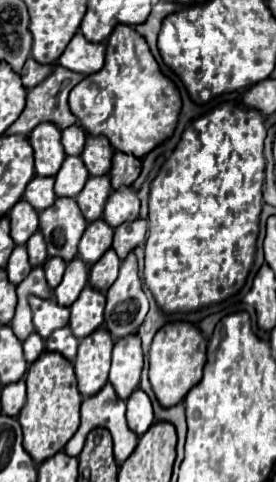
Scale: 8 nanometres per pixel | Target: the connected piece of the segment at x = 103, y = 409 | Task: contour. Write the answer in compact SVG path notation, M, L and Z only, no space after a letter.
M106 384L98 394L90 396L90 398L84 398L84 402L82 402L82 424L80 424L78 432L66 444L64 452L68 456L78 456L82 452L84 440L86 440L86 436L88 436L90 430L94 430L94 428L108 428L110 434L112 434L112 440L114 440L114 458L116 458L118 464L122 464L134 452L134 448L138 444L138 436L128 428L126 418L124 418L124 412L126 412L126 402L116 396L112 384Z

